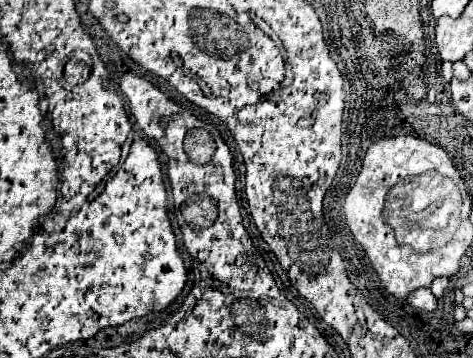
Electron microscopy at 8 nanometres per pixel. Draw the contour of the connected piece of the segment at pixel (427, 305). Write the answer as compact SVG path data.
M415 289L407 297L407 303L417 307L417 309L423 309L423 311L433 311L437 307L437 299L435 299L435 295L429 289Z

